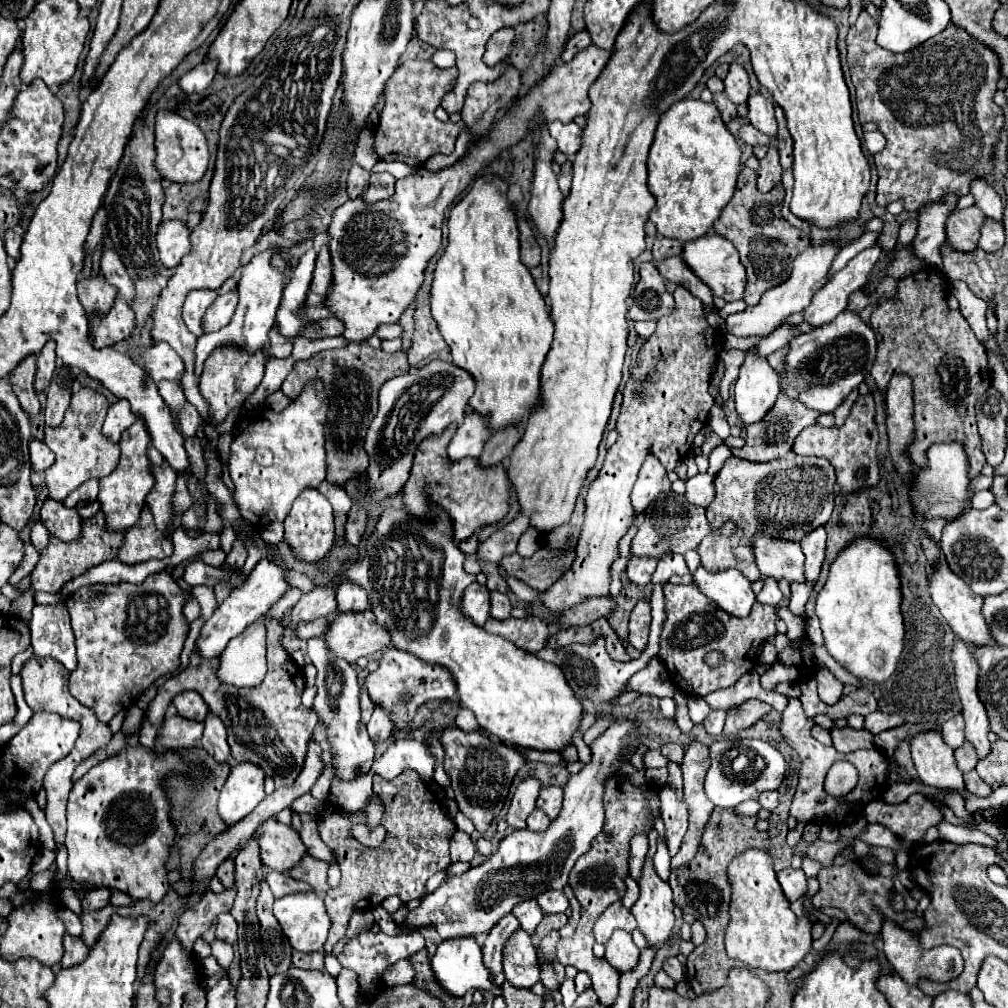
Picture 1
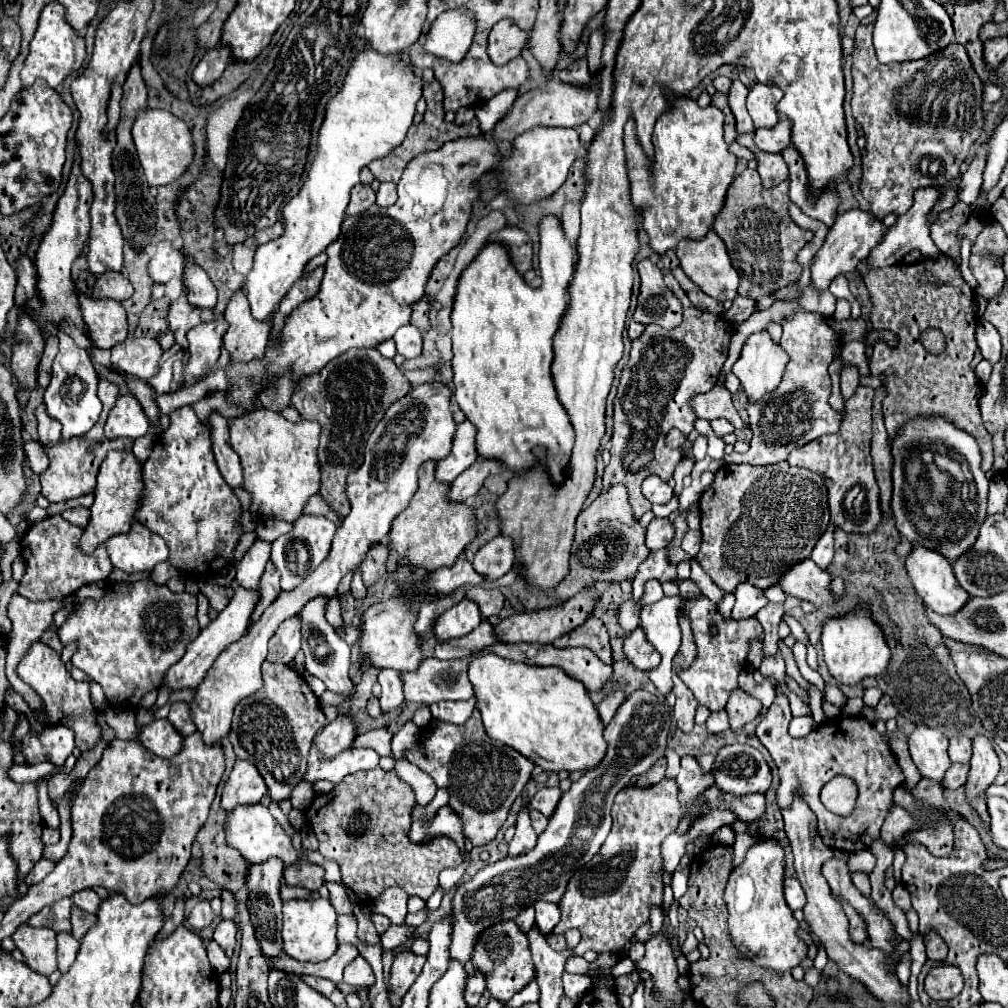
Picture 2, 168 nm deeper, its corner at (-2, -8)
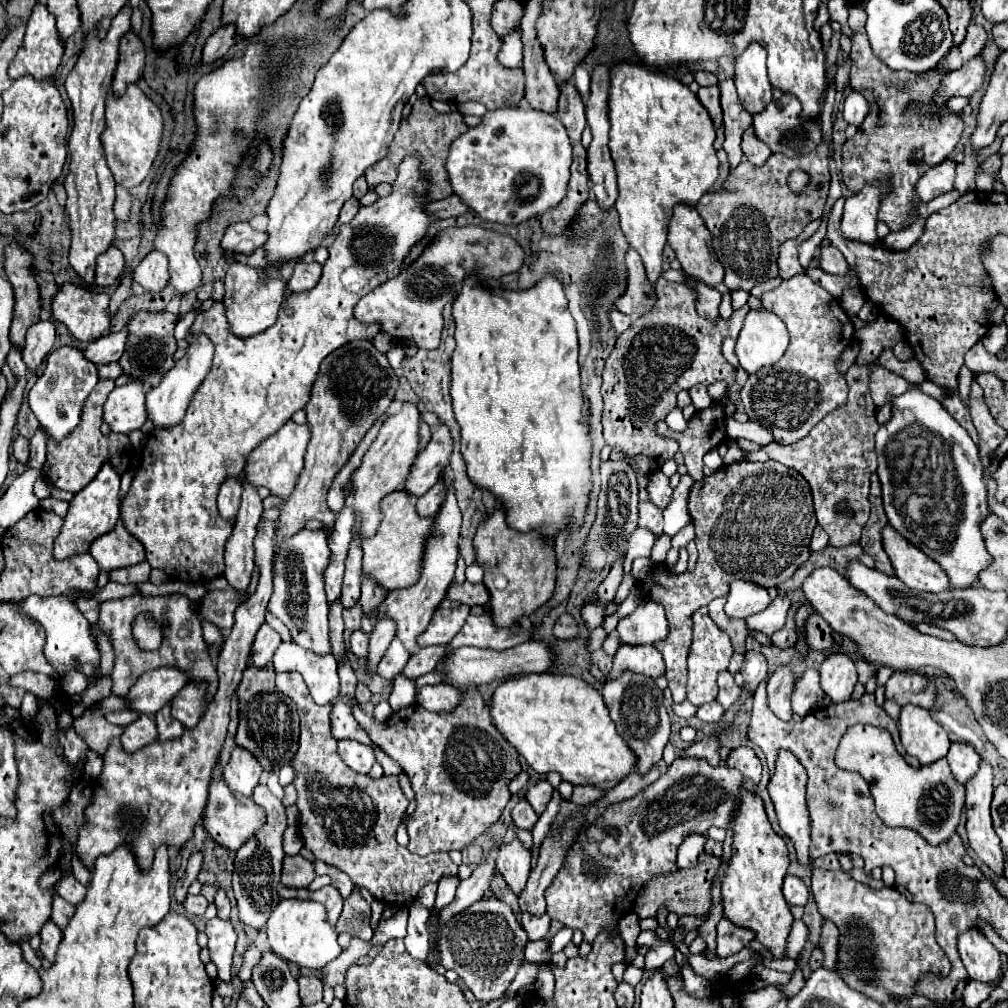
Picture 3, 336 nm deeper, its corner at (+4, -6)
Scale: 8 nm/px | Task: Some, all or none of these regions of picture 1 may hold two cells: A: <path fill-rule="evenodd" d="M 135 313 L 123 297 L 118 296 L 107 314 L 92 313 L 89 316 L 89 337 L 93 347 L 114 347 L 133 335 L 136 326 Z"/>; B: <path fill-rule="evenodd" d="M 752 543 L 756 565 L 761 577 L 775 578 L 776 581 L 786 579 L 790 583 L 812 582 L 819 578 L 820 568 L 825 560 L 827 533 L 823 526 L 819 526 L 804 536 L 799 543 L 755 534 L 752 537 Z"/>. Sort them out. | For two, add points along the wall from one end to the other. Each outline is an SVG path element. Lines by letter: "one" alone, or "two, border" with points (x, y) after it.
A: one
B: two, border (799, 543), (804, 554), (805, 580)

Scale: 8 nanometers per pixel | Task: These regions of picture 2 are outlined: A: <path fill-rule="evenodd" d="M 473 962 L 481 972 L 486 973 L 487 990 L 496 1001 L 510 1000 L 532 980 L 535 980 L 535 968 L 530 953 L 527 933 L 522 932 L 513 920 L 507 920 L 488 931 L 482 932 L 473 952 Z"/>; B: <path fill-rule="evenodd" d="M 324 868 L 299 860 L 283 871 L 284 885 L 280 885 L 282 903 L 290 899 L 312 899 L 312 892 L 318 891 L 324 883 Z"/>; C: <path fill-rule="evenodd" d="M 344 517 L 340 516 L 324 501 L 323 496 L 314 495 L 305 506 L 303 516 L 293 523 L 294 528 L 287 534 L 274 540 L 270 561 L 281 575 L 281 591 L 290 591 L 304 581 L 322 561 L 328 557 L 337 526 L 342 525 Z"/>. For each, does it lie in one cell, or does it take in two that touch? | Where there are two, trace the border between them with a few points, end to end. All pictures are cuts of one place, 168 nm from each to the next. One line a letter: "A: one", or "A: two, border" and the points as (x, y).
A: one
B: two, border (285, 884), (305, 887), (312, 891)
C: two, border (303, 515), (317, 514), (327, 517), (336, 526)

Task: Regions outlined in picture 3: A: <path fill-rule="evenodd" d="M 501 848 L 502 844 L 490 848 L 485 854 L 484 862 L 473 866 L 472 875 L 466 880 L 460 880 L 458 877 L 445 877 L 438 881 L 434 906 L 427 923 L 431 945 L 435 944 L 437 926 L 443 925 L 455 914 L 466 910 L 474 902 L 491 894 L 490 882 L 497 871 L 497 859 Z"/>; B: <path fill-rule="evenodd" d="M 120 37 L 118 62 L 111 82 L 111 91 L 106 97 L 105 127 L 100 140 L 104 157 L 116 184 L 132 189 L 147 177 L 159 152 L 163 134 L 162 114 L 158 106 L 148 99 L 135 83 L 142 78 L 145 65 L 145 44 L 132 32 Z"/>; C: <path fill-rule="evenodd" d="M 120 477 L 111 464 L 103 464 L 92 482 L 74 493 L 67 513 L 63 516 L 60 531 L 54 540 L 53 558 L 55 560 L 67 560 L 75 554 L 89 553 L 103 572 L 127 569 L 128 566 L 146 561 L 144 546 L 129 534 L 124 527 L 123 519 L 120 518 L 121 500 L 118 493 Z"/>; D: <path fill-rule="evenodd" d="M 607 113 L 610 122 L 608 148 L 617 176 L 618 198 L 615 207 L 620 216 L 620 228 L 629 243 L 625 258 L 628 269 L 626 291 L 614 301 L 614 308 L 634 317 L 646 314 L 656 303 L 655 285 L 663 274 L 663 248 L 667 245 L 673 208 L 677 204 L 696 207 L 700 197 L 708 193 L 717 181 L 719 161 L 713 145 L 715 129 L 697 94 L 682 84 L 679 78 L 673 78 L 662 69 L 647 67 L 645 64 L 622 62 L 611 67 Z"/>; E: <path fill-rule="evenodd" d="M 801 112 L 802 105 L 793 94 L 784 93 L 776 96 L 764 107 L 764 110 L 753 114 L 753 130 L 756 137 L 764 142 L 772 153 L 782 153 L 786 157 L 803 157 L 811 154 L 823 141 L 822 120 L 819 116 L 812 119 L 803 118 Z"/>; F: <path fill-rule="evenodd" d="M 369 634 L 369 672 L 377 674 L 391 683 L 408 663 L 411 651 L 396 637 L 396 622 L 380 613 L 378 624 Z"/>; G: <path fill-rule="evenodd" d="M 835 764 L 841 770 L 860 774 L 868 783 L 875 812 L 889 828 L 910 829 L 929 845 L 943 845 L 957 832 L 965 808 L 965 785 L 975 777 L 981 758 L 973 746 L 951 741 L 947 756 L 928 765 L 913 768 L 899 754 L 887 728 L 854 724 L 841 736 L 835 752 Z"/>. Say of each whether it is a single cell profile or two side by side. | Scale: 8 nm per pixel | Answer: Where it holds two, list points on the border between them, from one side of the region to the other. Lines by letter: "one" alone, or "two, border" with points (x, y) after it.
A: two, border (460, 880), (456, 886), (453, 899), (441, 909), (433, 909)
B: two, border (134, 83), (130, 83), (120, 94), (115, 94), (111, 91)
C: two, border (119, 517), (110, 529), (102, 533), (89, 546), (87, 552)
D: two, border (629, 247), (639, 255), (645, 275), (654, 285)
E: one
F: two, border (395, 636), (389, 642), (377, 663), (377, 670)
G: two, border (945, 756), (952, 777), (964, 787)

